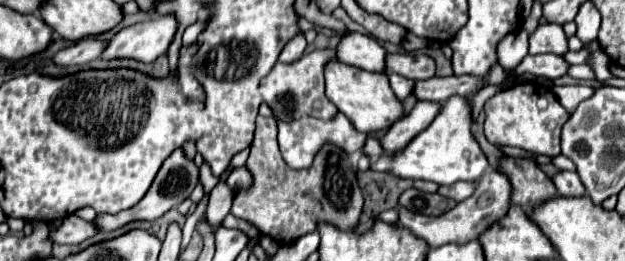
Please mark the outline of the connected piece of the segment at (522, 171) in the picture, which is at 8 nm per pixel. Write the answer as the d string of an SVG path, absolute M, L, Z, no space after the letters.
M513 159L501 161L501 171L509 175L513 187L513 201L525 211L539 207L541 203L557 197L555 183L547 177L533 159Z

